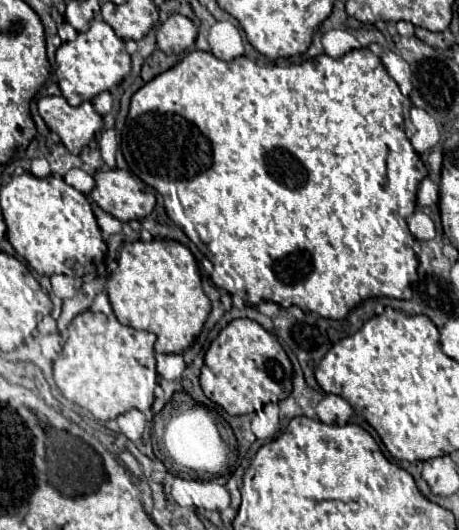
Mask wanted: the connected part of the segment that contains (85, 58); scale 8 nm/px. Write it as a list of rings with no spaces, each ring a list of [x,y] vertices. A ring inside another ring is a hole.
[[[91,21],[89,31],[79,33],[75,41],[63,43],[57,49],[57,57],[55,59],[57,59],[55,75],[57,75],[57,81],[59,81],[59,89],[61,89],[63,97],[67,99],[67,103],[73,105],[73,107],[75,105],[81,105],[83,101],[91,101],[95,95],[99,95],[103,91],[109,91],[109,89],[117,87],[131,73],[131,57],[125,51],[125,43],[123,43],[121,37],[115,35],[115,31],[105,21]]]

